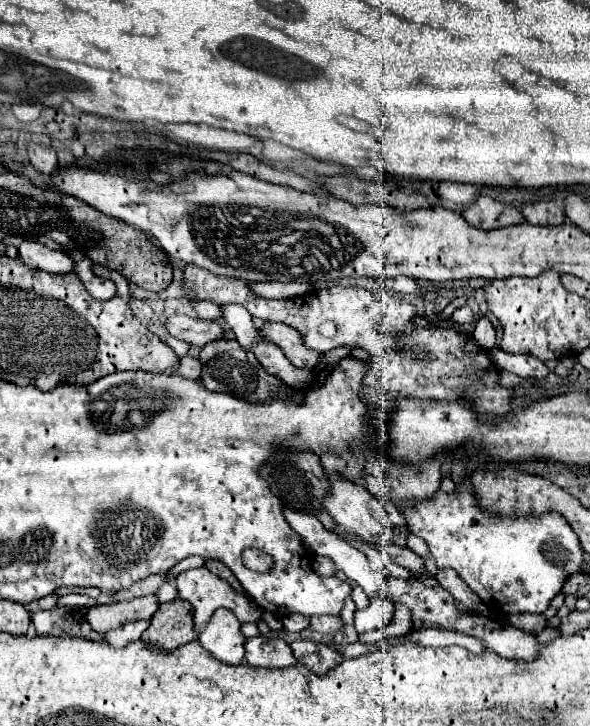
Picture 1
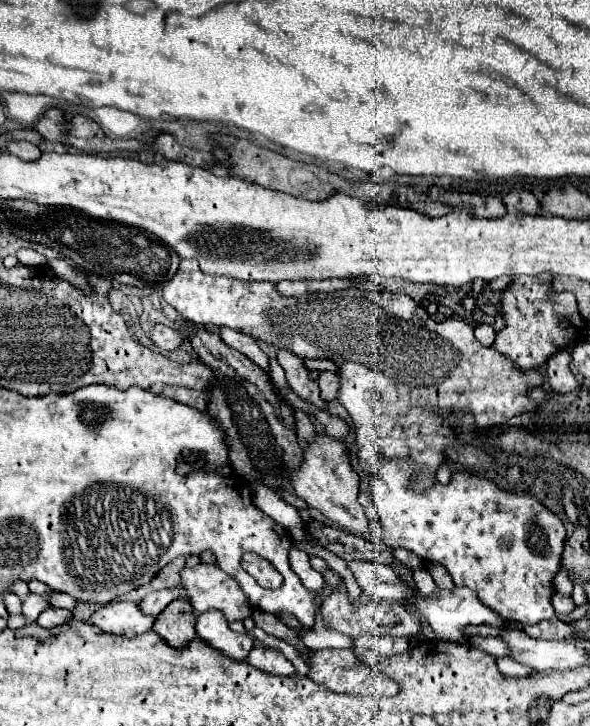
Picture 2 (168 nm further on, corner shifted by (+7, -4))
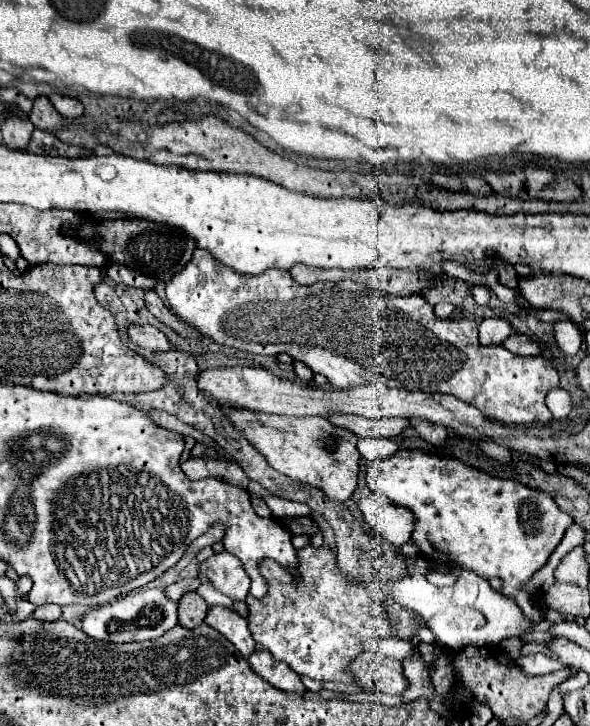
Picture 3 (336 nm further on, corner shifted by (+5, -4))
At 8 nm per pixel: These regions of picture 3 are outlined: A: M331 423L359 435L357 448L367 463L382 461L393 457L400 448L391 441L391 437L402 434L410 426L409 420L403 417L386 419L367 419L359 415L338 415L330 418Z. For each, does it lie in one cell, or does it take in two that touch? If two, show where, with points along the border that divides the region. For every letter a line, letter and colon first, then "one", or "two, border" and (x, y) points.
A: two, border (360, 438), (375, 437), (390, 438)

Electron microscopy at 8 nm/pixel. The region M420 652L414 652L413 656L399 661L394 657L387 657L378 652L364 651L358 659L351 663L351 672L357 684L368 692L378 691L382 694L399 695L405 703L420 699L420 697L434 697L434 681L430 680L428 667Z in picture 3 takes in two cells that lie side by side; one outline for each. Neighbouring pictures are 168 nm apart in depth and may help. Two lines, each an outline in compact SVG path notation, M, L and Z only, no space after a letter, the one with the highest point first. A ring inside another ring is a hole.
M366 650L351 663L350 669L357 684L368 692L400 696L409 688L402 661L394 657Z
M414 652L413 656L402 661L404 674L409 682L409 688L400 695L405 703L415 701L420 697L434 697L434 681L430 680L428 667L425 666L423 660L420 652Z

